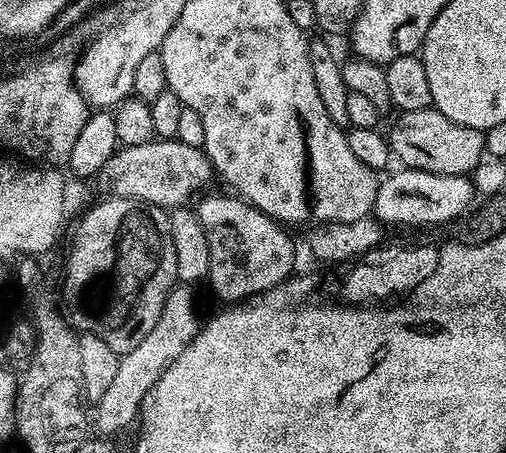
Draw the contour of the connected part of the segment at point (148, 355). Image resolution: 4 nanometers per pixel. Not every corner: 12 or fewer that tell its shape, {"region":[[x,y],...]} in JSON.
{"region":[[179,283],[153,331],[122,354],[93,425],[119,433],[169,363],[199,334],[190,284]]}

